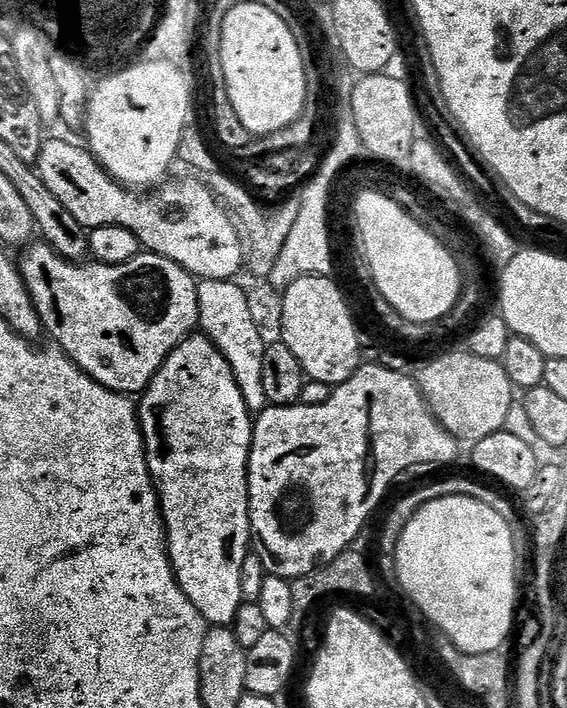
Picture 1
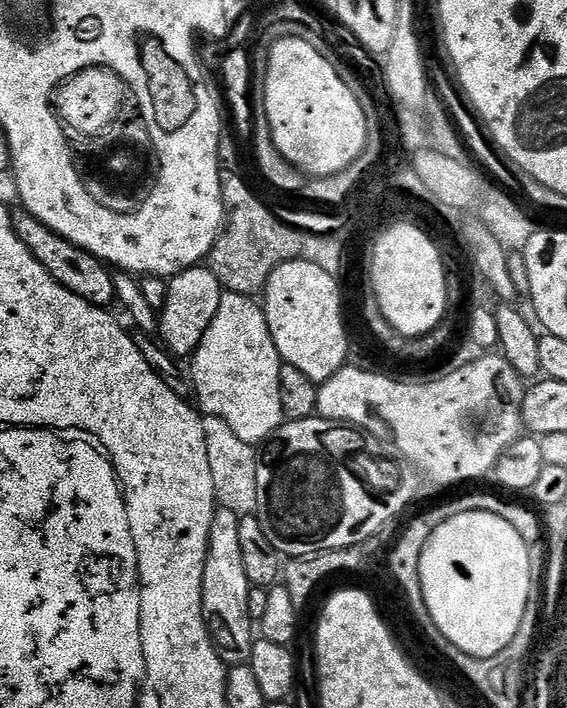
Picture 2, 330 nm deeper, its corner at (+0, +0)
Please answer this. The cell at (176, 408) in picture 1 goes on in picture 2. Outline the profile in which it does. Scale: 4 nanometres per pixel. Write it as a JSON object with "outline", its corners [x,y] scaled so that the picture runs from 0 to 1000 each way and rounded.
{"outline":[[[390,716],[370,743],[370,766],[363,805],[356,822],[360,867],[370,877],[374,908],[397,939],[436,938],[444,927],[448,908],[448,877],[439,866],[439,840],[446,831],[434,816],[434,799],[427,794],[427,771],[420,766],[423,730],[404,719]]]}

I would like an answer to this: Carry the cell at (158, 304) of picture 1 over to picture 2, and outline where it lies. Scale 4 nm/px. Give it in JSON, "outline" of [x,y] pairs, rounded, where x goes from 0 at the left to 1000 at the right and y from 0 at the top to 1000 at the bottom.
{"outline":[[[365,376],[326,379],[296,395],[293,427],[279,441],[282,449],[279,475],[287,490],[305,504],[332,503],[351,493],[363,466],[370,466],[370,455],[377,455],[384,444],[390,417],[392,408],[384,393]]]}

